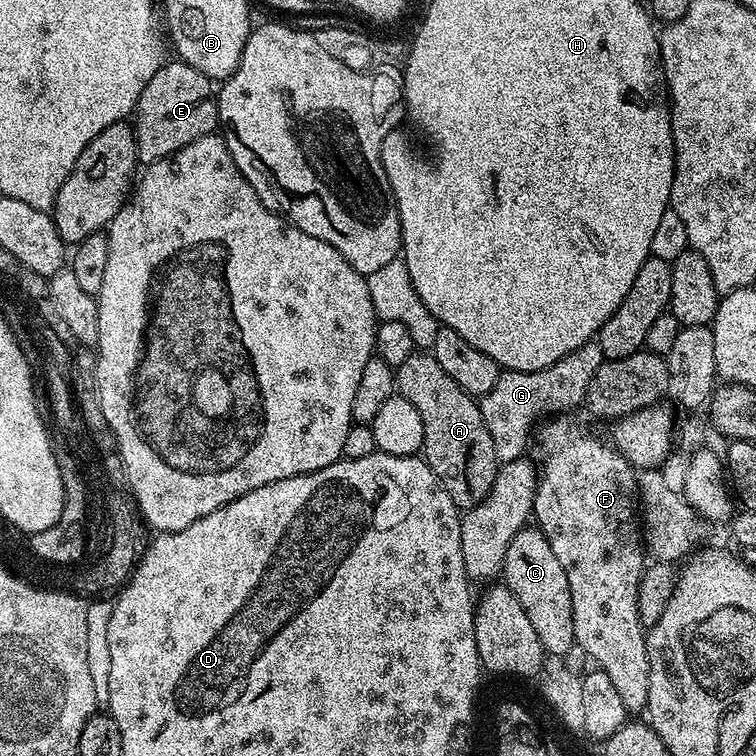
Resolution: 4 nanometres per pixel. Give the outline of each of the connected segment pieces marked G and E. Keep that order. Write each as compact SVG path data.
M583 344L570 354L564 355L554 362L553 366L548 366L540 371L510 371L503 369L494 384L494 389L487 392L479 399L480 413L486 428L490 433L490 438L494 441L495 456L501 463L508 463L521 459L527 452L526 446L530 440L532 428L538 417L556 416L573 411L572 408L583 405L586 399L587 388L596 374L596 370L605 362L604 355L598 344Z
M172 58L165 62L156 71L154 78L150 78L150 82L146 82L146 90L142 90L136 103L134 131L136 133L137 161L144 166L150 165L155 160L161 160L182 150L182 146L190 146L190 142L194 142L198 138L213 135L218 128L216 98L217 93L214 91L213 81L198 70L194 70L194 66L185 64L179 58Z

